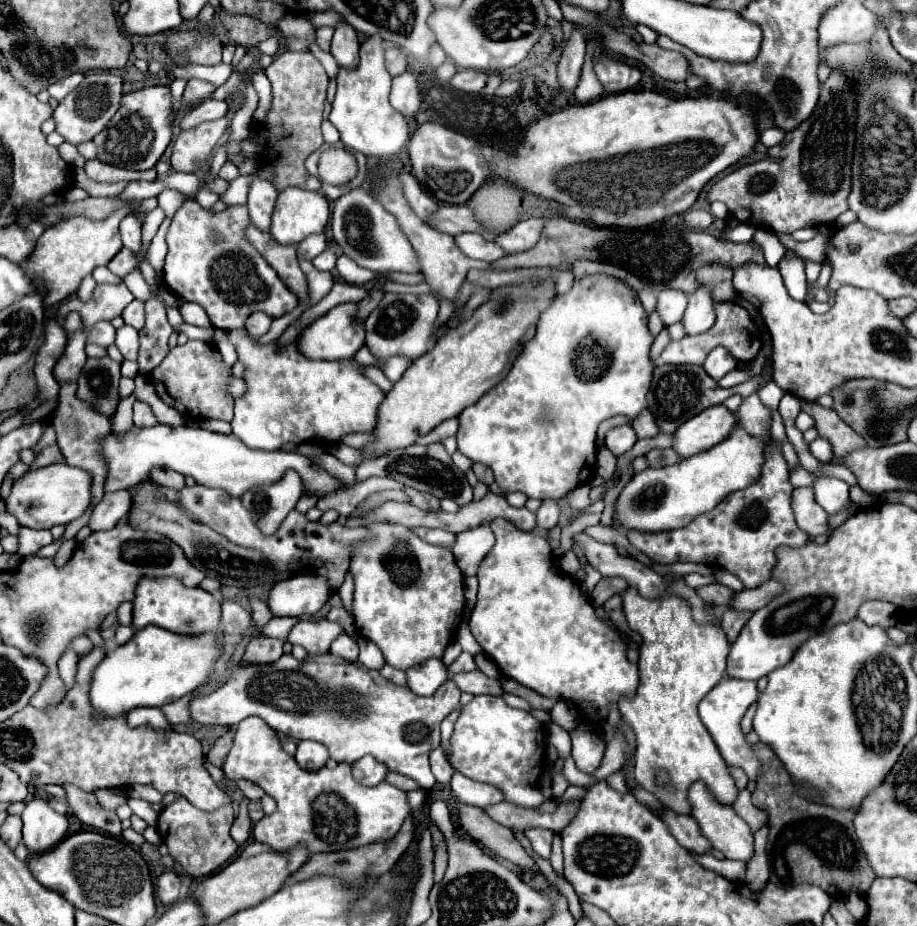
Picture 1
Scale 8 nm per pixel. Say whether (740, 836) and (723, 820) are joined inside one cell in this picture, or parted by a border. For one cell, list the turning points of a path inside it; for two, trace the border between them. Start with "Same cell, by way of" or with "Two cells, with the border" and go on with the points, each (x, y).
Same cell, by way of (739, 837)

